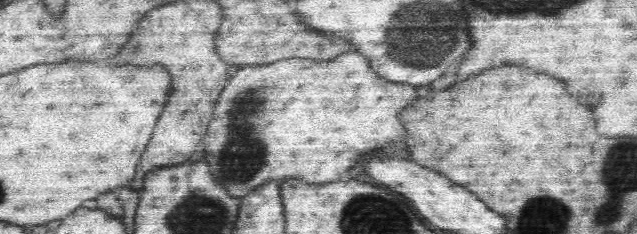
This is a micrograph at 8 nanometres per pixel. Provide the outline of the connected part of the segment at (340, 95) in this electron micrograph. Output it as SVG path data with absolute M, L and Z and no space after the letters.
M355 52L317 64L311 60L279 60L263 66L243 66L227 80L213 108L213 118L201 140L203 162L209 164L209 174L215 176L225 194L237 200L251 195L257 187L279 180L297 179L307 184L335 182L341 172L349 172L377 144L399 140L397 112L413 102L415 96L416 87L381 80Z

